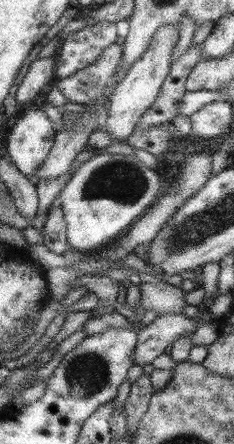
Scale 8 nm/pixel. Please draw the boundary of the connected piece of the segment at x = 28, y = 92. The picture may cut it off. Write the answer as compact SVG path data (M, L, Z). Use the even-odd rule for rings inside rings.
M57 53L49 58L37 58L34 60L26 76L17 89L16 100L22 104L31 102L46 88L56 81L57 74Z

